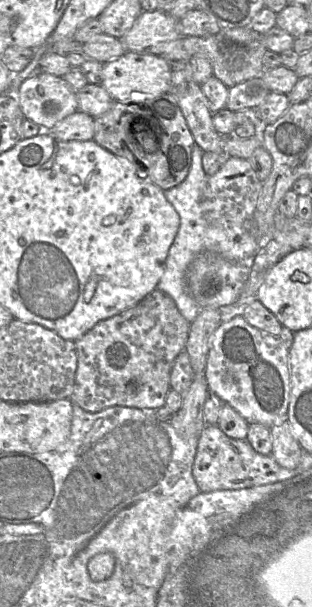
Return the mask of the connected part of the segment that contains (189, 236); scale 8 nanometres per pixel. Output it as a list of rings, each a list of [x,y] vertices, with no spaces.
[[[195,144],[187,177],[179,185],[164,191],[166,199],[179,214],[180,226],[169,249],[165,270],[157,289],[168,294],[174,300],[178,310],[190,324],[202,309],[191,295],[187,283],[189,266],[195,257],[202,252],[213,252],[238,264],[250,264],[251,268],[256,254],[267,243],[265,238],[256,239],[244,226],[213,225],[204,219],[201,210],[201,197],[209,177],[204,172],[202,165],[204,152],[200,146]]]

